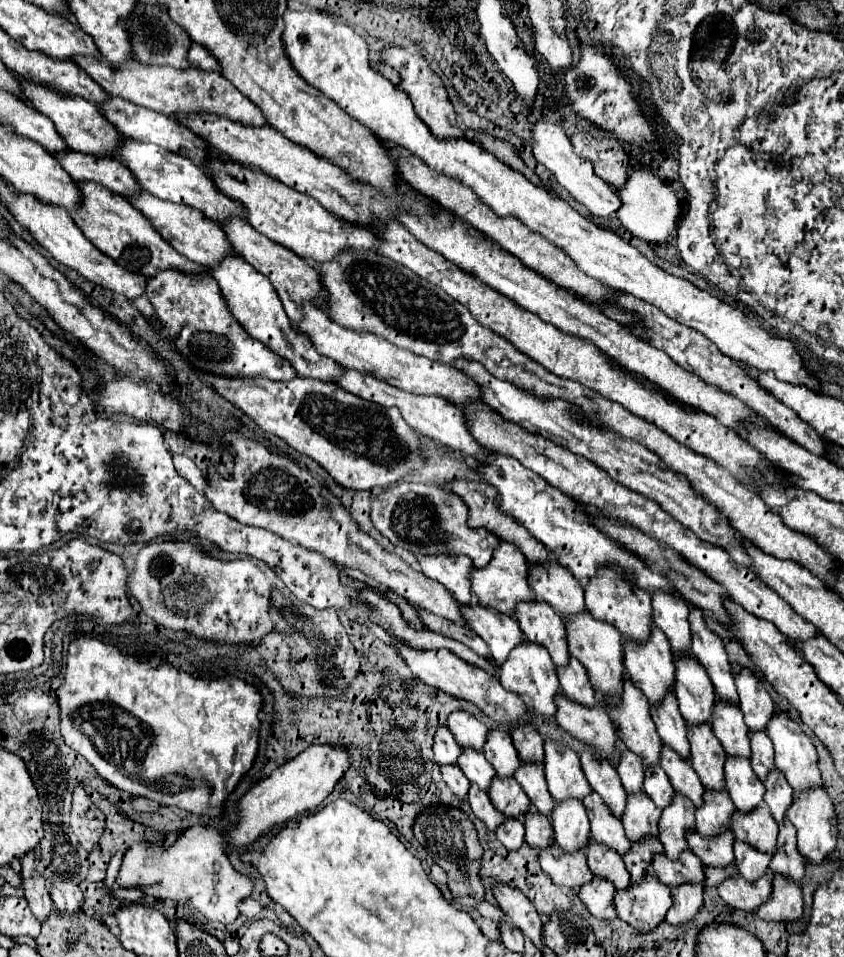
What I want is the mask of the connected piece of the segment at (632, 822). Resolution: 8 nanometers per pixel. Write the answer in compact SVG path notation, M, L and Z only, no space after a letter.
M645 792L629 794L627 806L621 816L627 838L631 842L637 842L645 836L657 836L659 814L661 814L661 810L657 806L653 806L653 800Z

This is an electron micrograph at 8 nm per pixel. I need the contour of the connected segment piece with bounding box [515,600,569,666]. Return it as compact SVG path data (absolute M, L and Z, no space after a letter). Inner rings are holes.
M541 600L517 602L515 620L527 640L549 650L555 666L565 666L565 662L569 662L565 626L561 616L551 606L545 606Z

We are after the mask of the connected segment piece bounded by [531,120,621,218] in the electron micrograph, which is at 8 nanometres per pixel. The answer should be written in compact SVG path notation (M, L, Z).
M541 120L541 122L537 122L537 124L533 126L531 134L533 134L533 144L531 144L531 148L533 148L535 160L537 160L539 164L543 164L543 166L555 176L555 180L557 180L565 190L571 192L571 196L573 196L577 202L581 202L583 206L587 206L587 210L589 210L593 216L607 218L607 216L611 216L613 212L619 210L621 200L619 200L619 196L615 194L615 190L613 190L609 184L601 182L601 178L597 178L597 176L593 174L593 166L591 166L589 160L583 160L583 158L579 158L579 156L573 152L573 146L571 146L569 138L567 138L567 134L563 132L563 128L561 128L559 124L543 122L543 120Z

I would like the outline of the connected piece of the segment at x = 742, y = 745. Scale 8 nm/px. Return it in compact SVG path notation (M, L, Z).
M717 698L713 704L711 728L727 754L741 754L749 758L749 728L745 726L737 704L729 704Z

